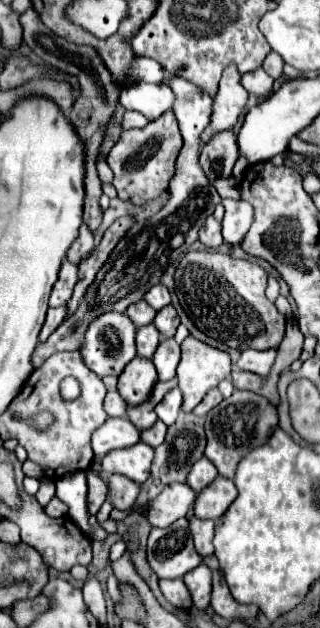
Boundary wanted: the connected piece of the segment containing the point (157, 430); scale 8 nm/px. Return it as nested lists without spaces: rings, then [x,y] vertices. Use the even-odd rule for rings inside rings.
[[[157,420],[151,428],[147,428],[147,430],[141,432],[141,440],[143,440],[145,444],[157,448],[157,446],[163,444],[163,440],[165,440],[165,430],[167,430],[167,426],[165,426],[161,420]]]

